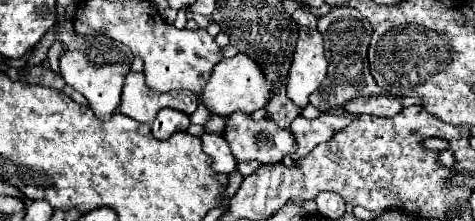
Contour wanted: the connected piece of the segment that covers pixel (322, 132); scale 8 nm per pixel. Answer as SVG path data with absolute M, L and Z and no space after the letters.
M342 112L340 116L336 114L320 114L316 120L306 120L304 116L298 116L292 124L290 130L294 132L296 140L298 140L298 150L292 156L292 160L300 160L306 154L310 154L318 144L328 142L338 130L346 128L350 122L354 122L358 116L350 114L350 112Z

